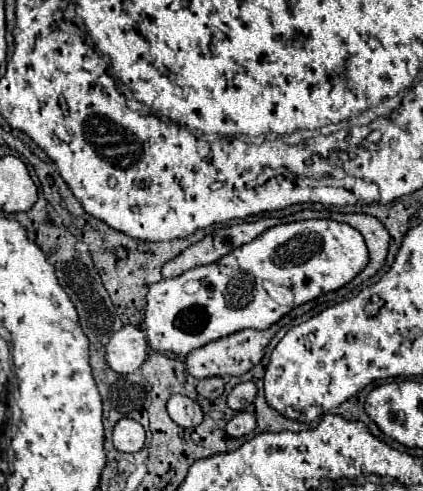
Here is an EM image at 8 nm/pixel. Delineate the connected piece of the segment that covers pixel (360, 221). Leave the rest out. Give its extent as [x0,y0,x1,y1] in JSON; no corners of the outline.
[331,213,389,285]

